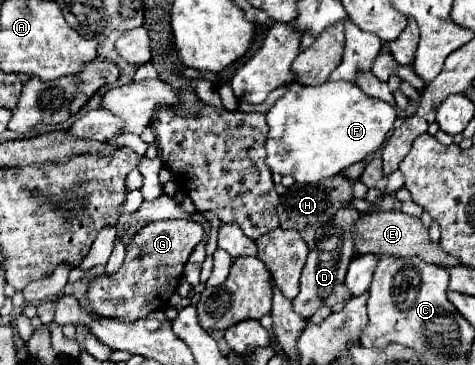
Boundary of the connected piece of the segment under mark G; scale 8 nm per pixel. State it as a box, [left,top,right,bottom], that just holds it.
[87,219,199,323]

